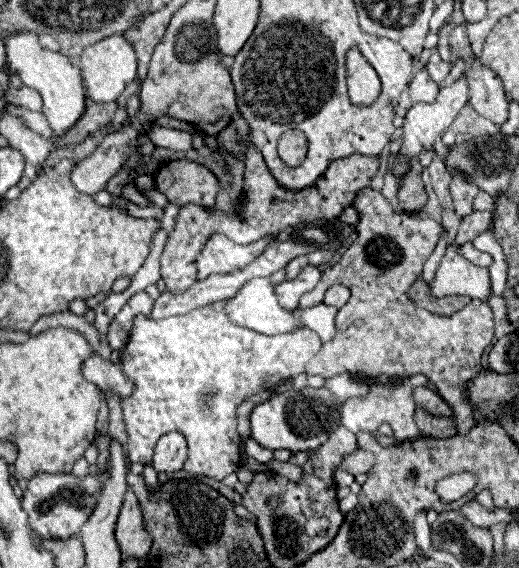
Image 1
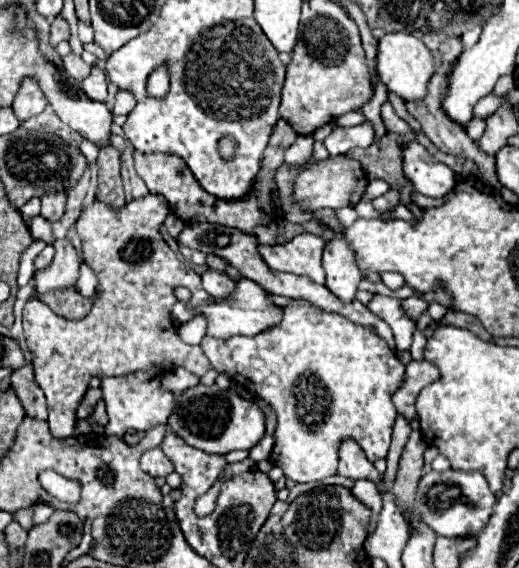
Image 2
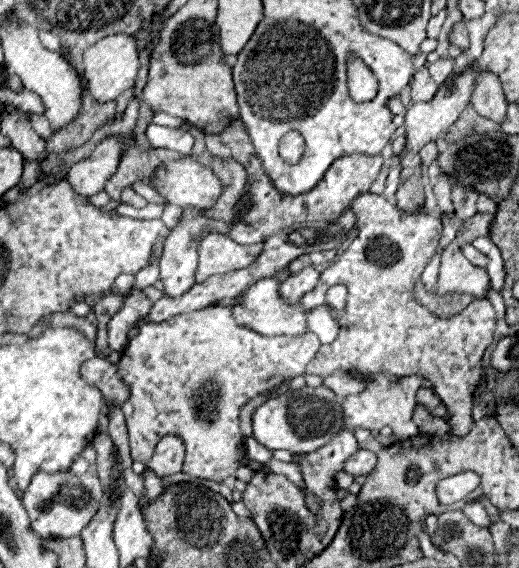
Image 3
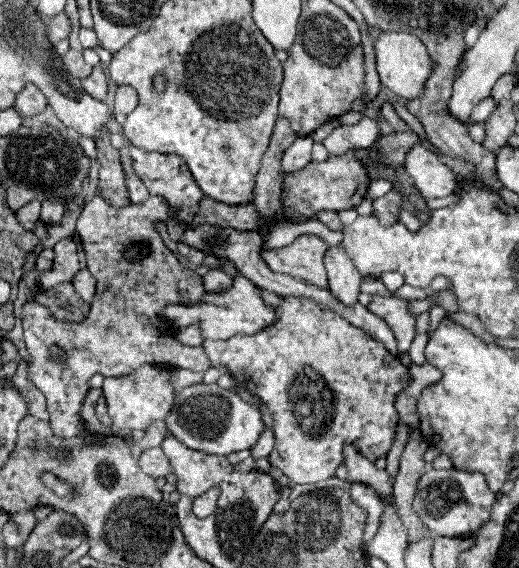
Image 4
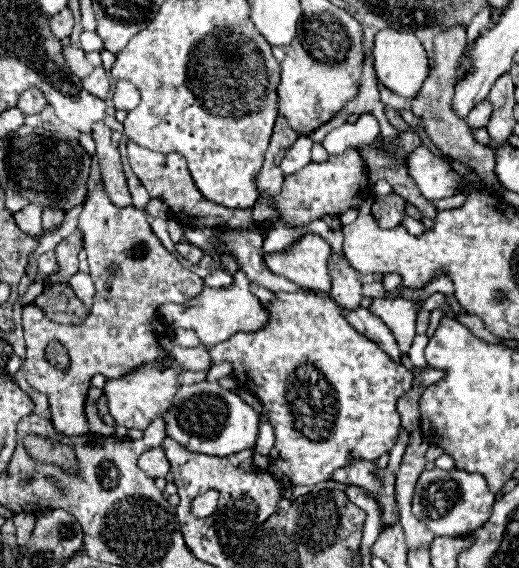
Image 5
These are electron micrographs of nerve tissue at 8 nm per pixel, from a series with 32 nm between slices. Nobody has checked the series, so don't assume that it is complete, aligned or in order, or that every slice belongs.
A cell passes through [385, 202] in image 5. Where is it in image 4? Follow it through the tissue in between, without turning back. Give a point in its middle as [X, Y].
[386, 208]

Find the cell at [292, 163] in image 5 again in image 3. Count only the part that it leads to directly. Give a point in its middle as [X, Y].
[213, 145]

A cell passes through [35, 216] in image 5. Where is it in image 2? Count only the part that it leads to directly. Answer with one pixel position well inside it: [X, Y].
[33, 209]

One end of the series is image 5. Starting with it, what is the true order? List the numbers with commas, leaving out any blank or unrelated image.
5, 4, 2, 3, 1

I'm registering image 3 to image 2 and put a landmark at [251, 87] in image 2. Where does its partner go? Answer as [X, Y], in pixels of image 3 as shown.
[267, 87]

